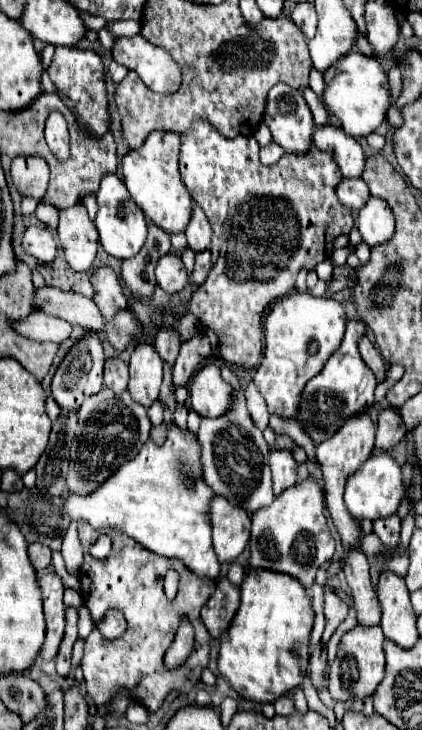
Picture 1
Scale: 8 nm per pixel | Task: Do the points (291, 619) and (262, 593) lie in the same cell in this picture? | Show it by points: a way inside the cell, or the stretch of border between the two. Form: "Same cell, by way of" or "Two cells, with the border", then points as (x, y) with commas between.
Same cell, by way of (278, 602)

